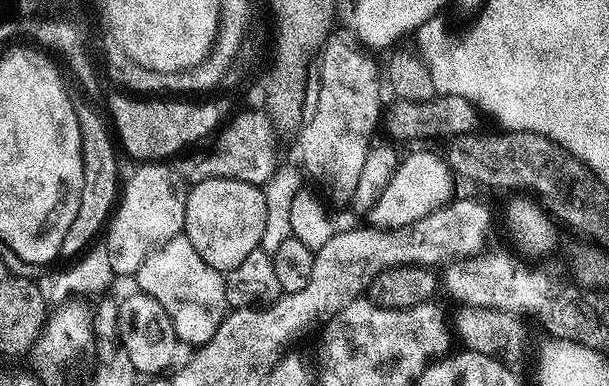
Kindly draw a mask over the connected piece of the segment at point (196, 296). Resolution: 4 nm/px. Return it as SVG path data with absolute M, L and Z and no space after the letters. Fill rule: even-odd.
M184 234L174 236L172 240L149 253L139 267L138 280L138 287L148 292L154 303L167 311L167 317L171 319L170 331L175 332L177 339L195 344L191 346L208 344L229 311L225 298L224 273L209 266Z

